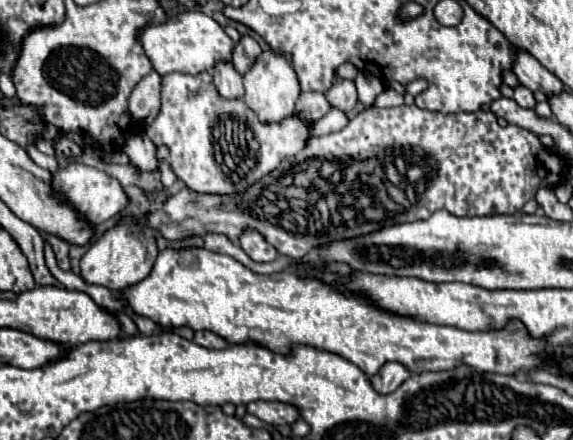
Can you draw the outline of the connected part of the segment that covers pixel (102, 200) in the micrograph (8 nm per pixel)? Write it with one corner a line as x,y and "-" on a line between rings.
69,164
65,168
61,168
55,176
53,176
53,190
55,192
63,192
69,202
81,212
85,214
85,218
91,222
91,224
101,224
113,216
117,216
119,212
123,212
127,206
129,206
129,196
125,194
123,186
119,184
117,178
97,170
97,168
91,168
91,166
85,166
85,164

